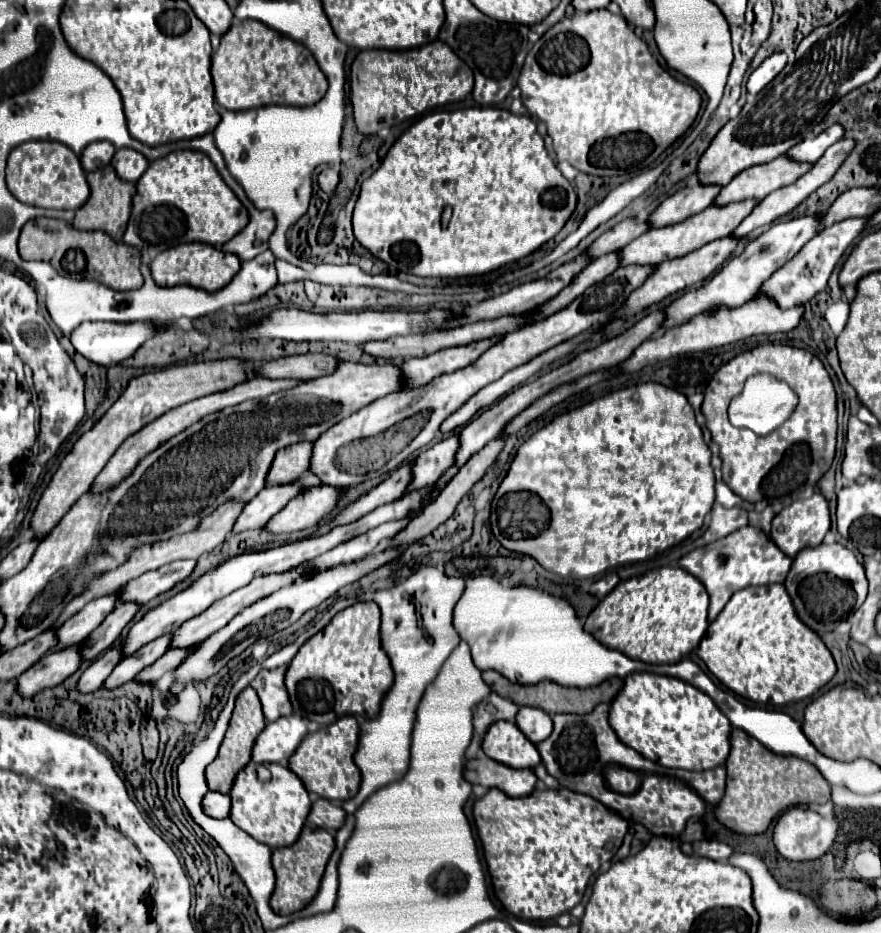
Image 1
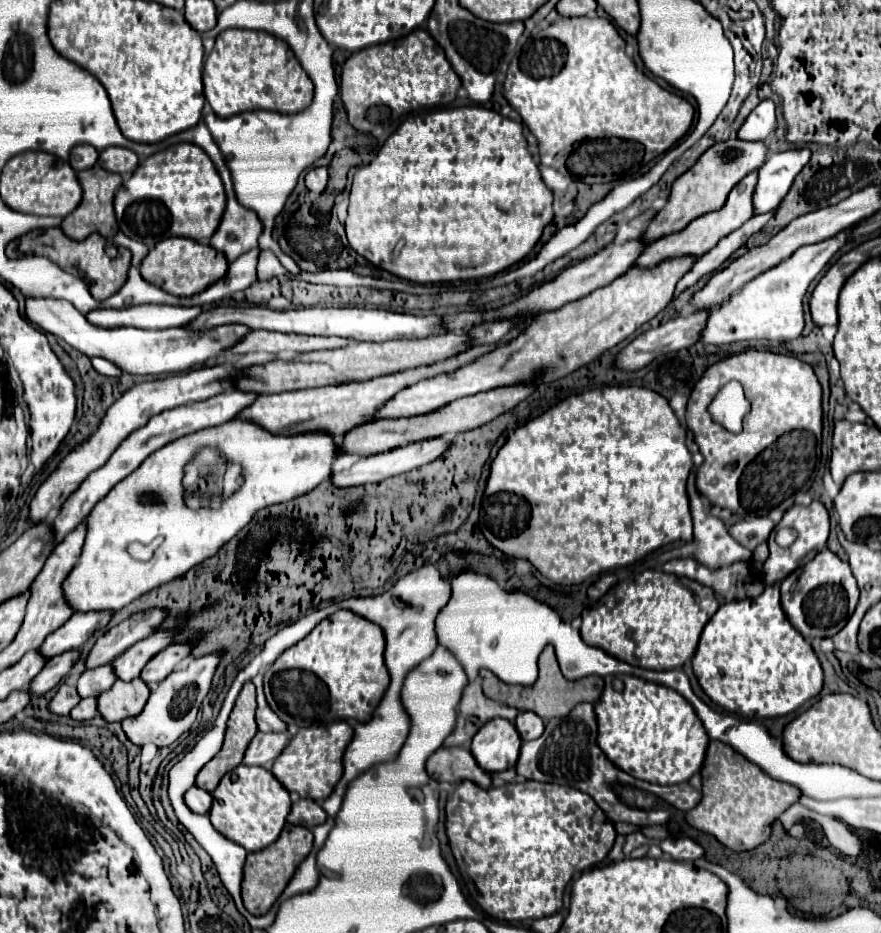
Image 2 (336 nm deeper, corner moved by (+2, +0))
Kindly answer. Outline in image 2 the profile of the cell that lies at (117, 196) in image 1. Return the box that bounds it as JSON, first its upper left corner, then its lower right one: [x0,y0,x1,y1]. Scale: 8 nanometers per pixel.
[61,164,121,240]

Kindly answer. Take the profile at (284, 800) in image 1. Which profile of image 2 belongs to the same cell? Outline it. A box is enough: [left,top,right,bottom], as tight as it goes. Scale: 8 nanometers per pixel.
[209,764,289,852]

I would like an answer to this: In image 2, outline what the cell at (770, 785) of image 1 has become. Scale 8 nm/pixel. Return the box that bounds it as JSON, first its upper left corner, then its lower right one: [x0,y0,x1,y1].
[687,740,801,850]

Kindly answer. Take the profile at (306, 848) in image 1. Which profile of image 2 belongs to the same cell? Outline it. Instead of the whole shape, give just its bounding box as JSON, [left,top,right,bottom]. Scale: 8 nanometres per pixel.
[243,824,313,916]

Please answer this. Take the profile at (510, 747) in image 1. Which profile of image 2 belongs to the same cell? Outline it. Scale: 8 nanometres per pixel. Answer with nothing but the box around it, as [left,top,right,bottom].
[471,718,521,772]

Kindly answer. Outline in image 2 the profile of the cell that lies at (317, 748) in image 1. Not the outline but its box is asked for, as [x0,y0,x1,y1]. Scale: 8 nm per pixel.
[273,720,353,800]

